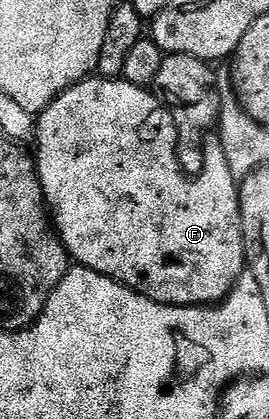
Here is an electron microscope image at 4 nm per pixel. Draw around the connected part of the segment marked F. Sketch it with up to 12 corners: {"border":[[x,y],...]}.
{"border":[[89,75],[35,122],[77,266],[163,305],[246,269],[219,148],[196,181],[141,86]]}

